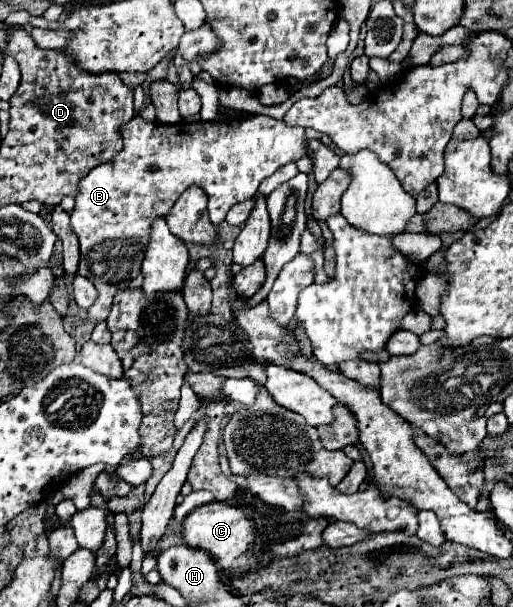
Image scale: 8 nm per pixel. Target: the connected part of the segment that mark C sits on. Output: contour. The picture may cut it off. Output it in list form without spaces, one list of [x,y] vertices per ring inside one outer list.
[[[213,501],[209,505],[203,505],[201,509],[191,511],[183,523],[185,543],[189,543],[189,547],[197,547],[197,549],[203,549],[209,555],[213,555],[215,563],[223,571],[229,571],[233,561],[249,551],[255,537],[257,537],[257,531],[249,523],[249,517],[239,507],[223,503],[223,501]]]

